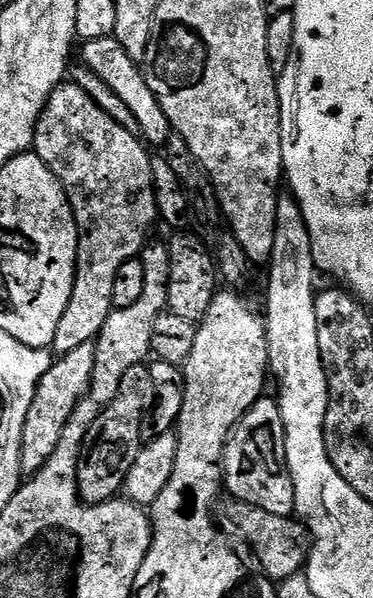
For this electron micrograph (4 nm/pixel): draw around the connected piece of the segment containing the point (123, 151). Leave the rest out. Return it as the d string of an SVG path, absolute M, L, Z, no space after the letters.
M57 92L48 97L32 141L36 155L47 164L50 172L54 172L54 176L58 176L68 197L68 203L72 205L76 226L80 230L76 275L74 288L70 292L70 304L66 304L66 312L62 312L62 321L58 324L58 332L54 332L51 344L51 349L60 356L100 335L102 324L106 324L114 309L114 276L118 276L118 268L122 268L126 260L139 258L140 251L149 245L148 233L151 232L152 225L157 225L158 222L156 189L152 175L153 155L148 154L149 147L137 135L128 134L126 128L122 128L105 114L91 112L92 114L80 114L76 118L75 100L63 98L62 94Z

